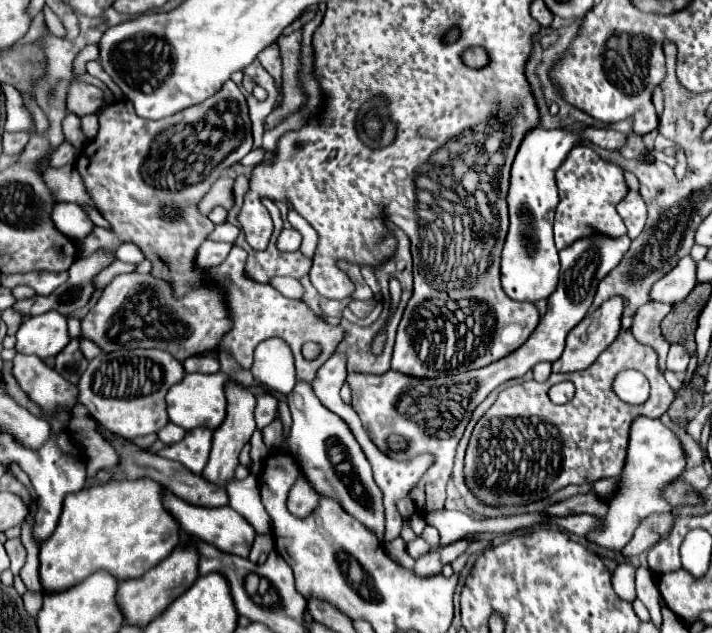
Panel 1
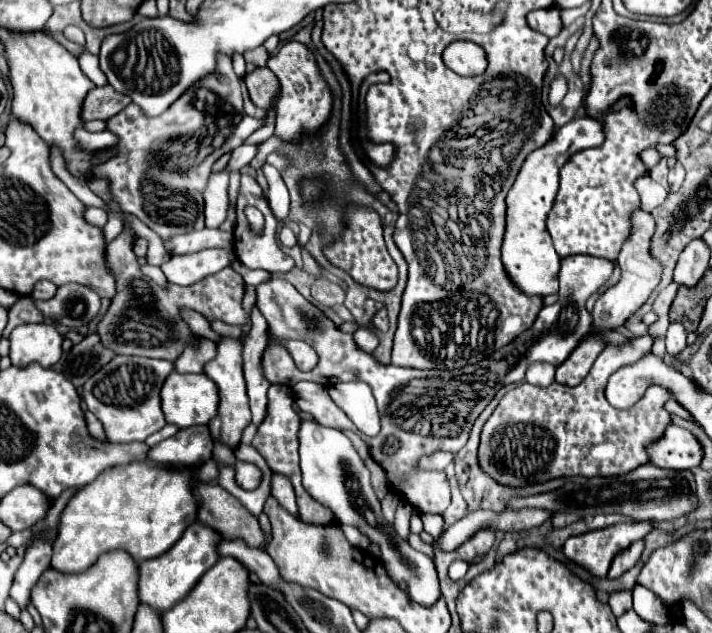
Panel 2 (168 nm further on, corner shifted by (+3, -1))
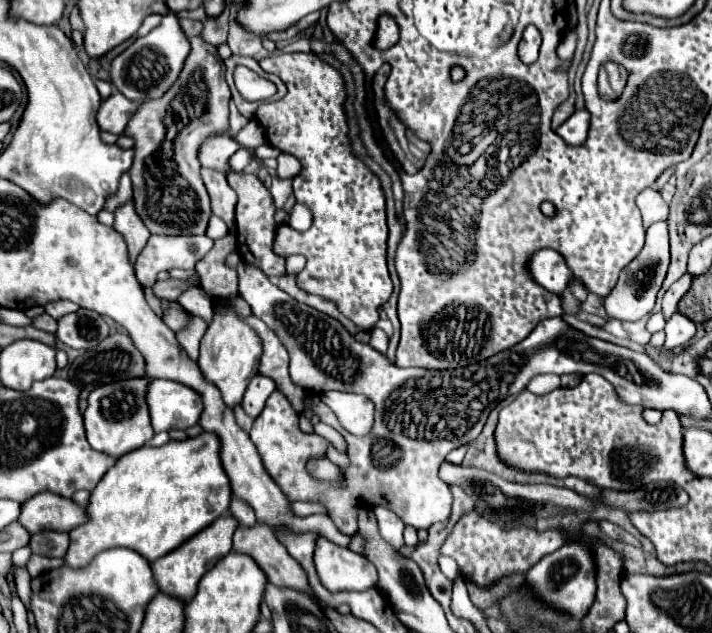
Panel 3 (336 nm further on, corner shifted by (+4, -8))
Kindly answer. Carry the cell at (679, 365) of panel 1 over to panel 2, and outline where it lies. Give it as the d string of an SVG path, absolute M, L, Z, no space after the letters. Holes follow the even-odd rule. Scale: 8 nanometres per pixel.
M670 323L666 333L666 351L672 357L678 357L686 349L686 333L680 323Z

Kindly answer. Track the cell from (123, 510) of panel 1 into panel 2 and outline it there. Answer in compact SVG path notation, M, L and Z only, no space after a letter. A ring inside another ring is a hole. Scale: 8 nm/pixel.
M130 463L118 469L106 469L106 473L102 473L96 481L78 489L64 507L58 523L58 535L54 541L52 567L60 573L82 573L92 567L100 555L118 549L130 553L136 563L164 555L182 537L186 527L196 521L192 481L196 479L186 471L146 463Z

